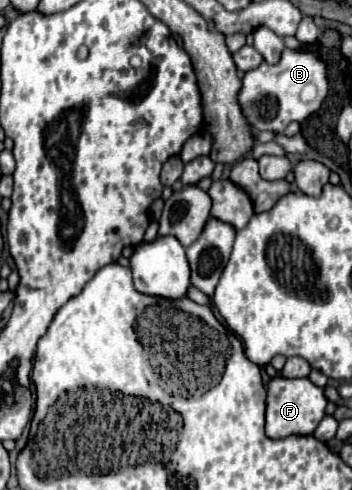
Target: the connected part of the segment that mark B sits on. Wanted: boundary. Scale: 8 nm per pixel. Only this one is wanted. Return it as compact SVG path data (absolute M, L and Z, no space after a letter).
M284 49L278 65L268 65L264 61L258 69L244 75L240 89L240 105L254 129L284 133L288 123L304 121L308 115L318 111L326 93L326 63L318 57L318 53Z

